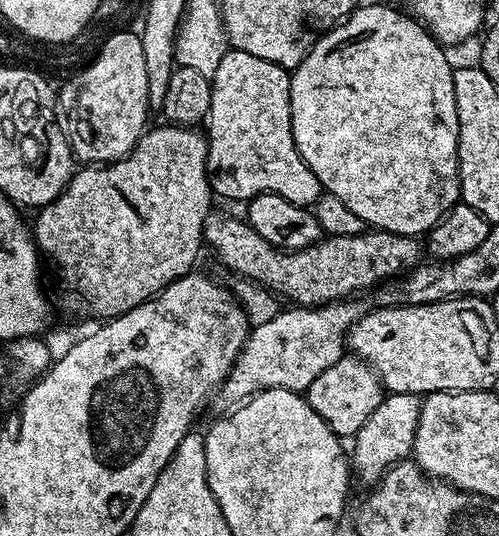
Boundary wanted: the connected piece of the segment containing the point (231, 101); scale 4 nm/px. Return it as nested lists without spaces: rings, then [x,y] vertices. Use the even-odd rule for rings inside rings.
[[[235,50],[225,51],[222,62],[218,62],[218,70],[211,76],[212,97],[210,110],[206,121],[206,139],[208,142],[208,184],[217,197],[225,196],[228,200],[241,200],[247,202],[258,194],[278,194],[286,198],[286,202],[296,204],[300,208],[311,209],[316,200],[321,196],[322,189],[314,170],[310,170],[308,163],[302,158],[298,146],[294,142],[292,133],[292,111],[290,110],[290,82],[292,81],[289,69],[278,66],[274,62],[266,62],[266,58],[254,58],[254,54],[246,54]]]

